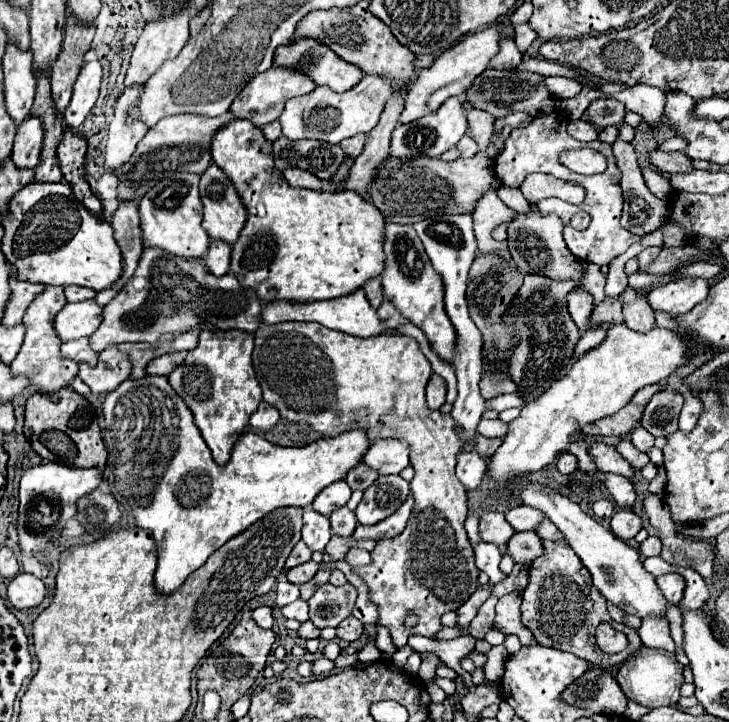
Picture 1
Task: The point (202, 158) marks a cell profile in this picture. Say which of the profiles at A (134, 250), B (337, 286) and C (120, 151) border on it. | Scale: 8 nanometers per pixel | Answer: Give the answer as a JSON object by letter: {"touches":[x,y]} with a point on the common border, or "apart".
{"A":{"touches":[129,201]},"B":{"touches":[213,136]},"C":{"touches":[134,151]}}

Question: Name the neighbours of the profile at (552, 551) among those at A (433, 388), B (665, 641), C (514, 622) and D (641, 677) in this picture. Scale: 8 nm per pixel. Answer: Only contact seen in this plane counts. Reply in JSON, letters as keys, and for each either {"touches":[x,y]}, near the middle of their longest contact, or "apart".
{"A":"apart","B":{"touches":[640,638]},"C":{"touches":[523,622]},"D":{"touches":[629,656]}}

